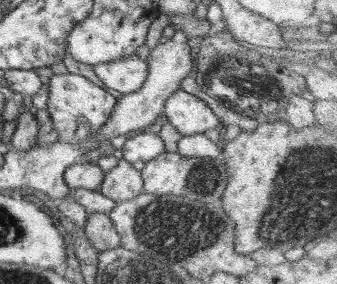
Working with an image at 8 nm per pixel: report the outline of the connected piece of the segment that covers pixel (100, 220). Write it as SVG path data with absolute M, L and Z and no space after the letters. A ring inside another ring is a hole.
M89 213L84 225L84 232L90 245L98 251L114 249L122 245L121 237L109 214Z

